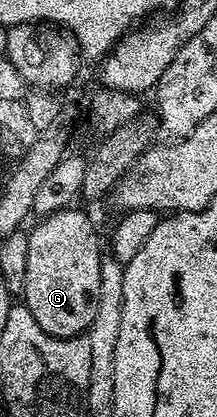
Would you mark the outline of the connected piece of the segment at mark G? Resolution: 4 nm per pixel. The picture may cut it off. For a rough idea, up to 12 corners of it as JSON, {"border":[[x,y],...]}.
{"border":[[77,208],[27,231],[23,305],[55,338],[98,312],[100,238]]}

